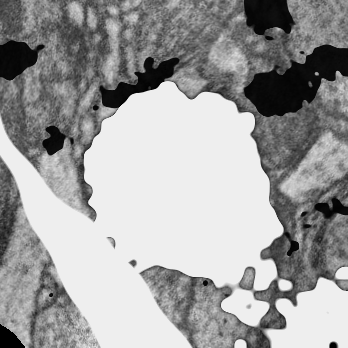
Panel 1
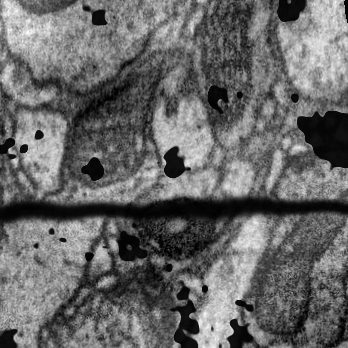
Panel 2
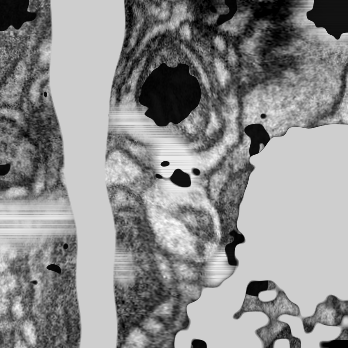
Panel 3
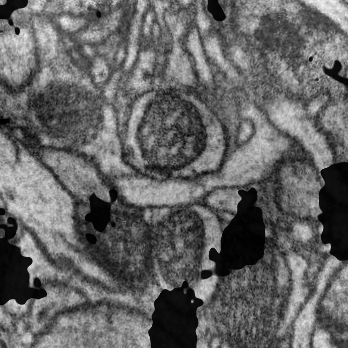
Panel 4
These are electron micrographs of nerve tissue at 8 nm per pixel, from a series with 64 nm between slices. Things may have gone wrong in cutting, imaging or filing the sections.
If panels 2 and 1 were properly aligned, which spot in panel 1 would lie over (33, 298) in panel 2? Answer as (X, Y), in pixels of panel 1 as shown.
(217, 341)

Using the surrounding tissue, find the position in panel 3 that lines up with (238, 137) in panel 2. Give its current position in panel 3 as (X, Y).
(116, 194)

